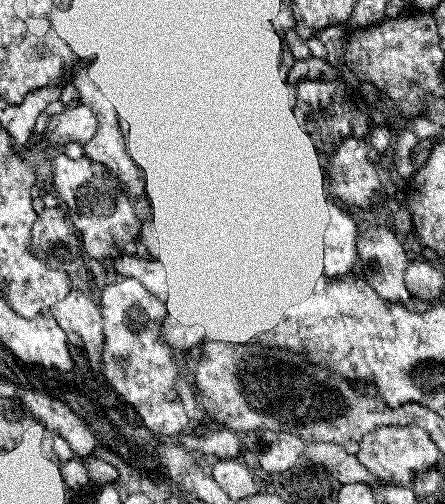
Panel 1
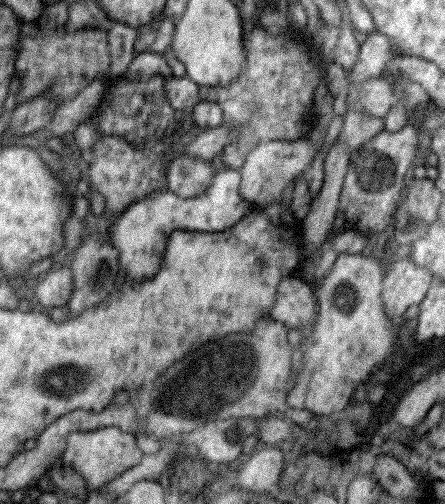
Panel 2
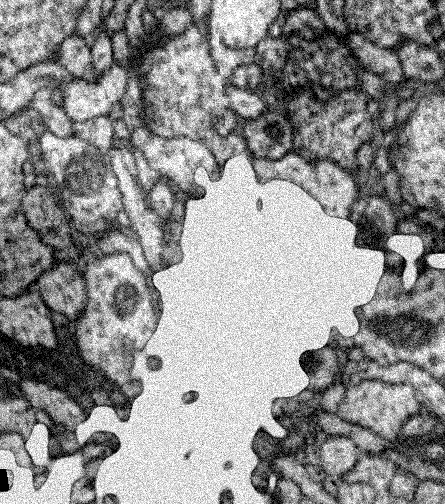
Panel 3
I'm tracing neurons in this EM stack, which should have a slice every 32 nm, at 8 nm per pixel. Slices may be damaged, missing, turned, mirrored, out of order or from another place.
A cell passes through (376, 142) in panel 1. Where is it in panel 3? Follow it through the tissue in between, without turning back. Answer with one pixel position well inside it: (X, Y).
(373, 85)

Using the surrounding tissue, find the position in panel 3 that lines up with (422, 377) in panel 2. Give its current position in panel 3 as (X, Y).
(54, 384)

